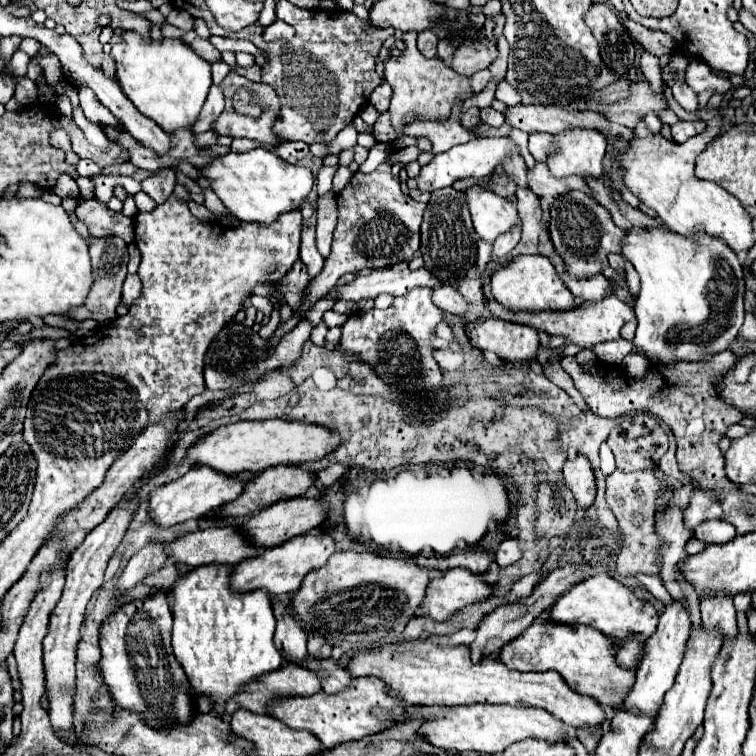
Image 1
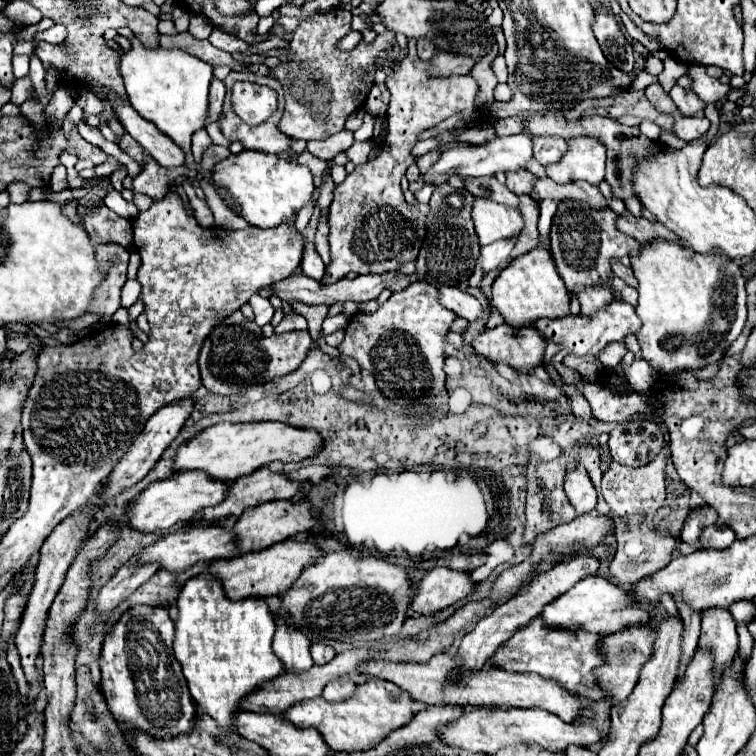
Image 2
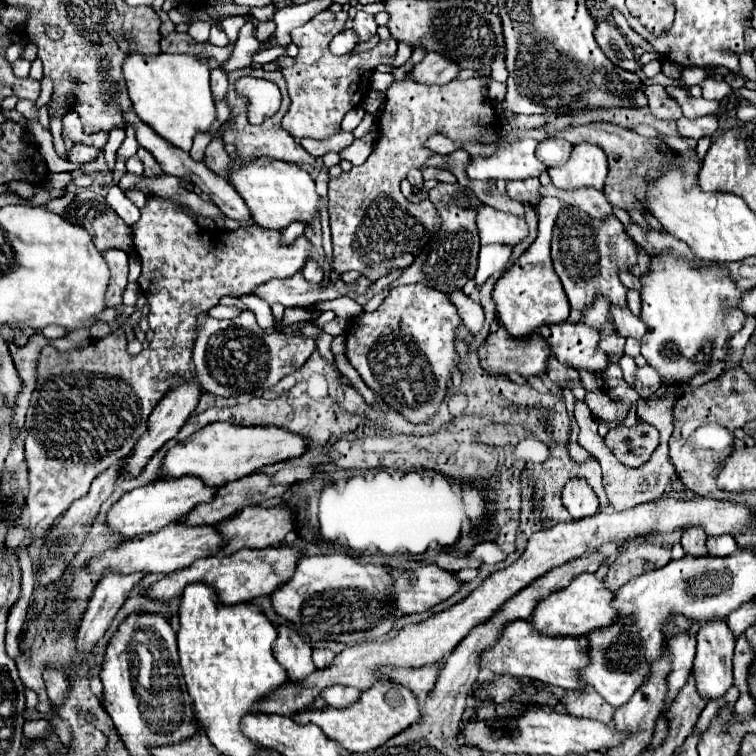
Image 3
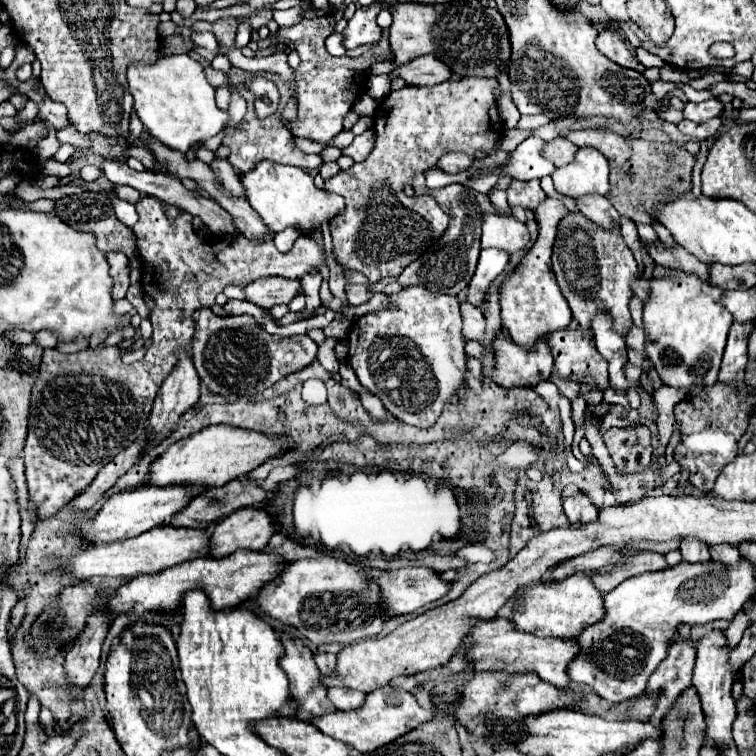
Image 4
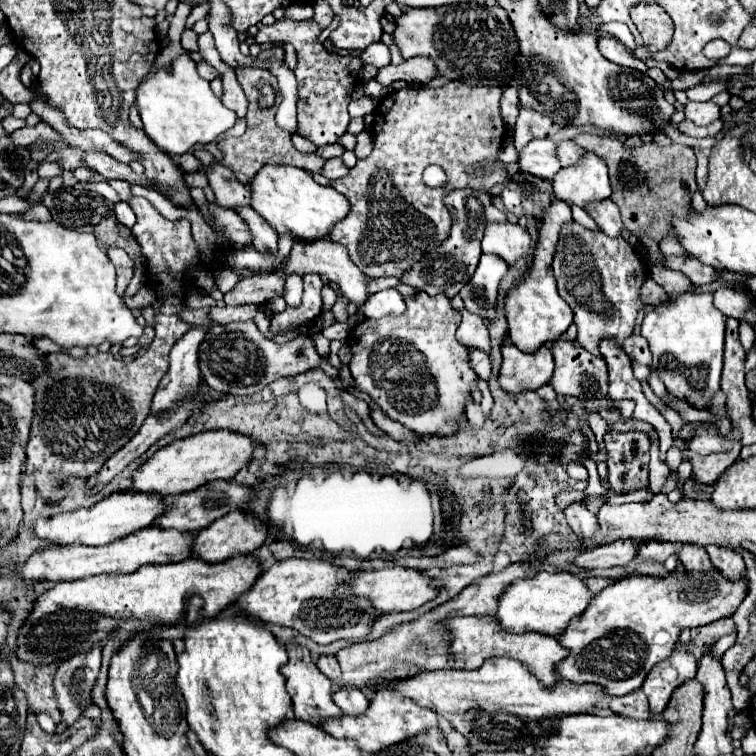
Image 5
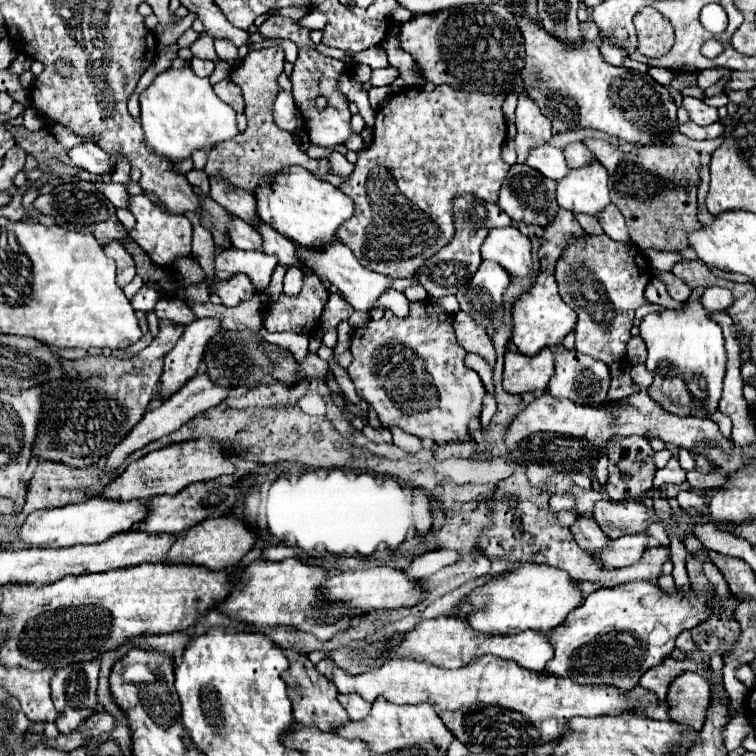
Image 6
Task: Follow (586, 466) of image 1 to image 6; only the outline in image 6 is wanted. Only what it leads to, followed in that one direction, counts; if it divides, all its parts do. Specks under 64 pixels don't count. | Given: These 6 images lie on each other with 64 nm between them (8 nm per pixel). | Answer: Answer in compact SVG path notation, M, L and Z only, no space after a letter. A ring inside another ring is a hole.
M576 514L570 530L572 530L574 540L578 542L578 546L584 548L588 554L594 554L596 550L604 548L610 542L610 538L604 536L604 532L596 524L596 520L580 516L580 514Z

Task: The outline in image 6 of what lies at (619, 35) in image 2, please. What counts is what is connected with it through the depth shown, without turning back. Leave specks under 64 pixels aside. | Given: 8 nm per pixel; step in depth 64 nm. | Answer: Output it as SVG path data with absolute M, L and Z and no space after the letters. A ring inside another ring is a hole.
M604 40L602 46L600 46L600 54L602 54L602 58L604 58L608 64L614 64L614 66L626 66L626 68L638 70L638 72L646 72L646 70L648 70L646 64L640 64L640 62L636 62L636 60L630 60L628 54L626 54L626 50L620 48L620 46L614 46L612 42L606 42L606 40Z

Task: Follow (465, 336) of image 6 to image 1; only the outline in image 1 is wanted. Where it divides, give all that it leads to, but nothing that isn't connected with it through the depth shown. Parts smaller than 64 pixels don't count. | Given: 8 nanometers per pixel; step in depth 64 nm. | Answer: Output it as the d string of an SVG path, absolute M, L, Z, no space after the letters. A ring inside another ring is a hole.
M440 286L434 290L432 294L432 302L444 310L444 312L450 312L450 314L456 314L456 316L464 316L466 310L468 310L468 304L466 300L462 298L462 294L452 288L452 286Z

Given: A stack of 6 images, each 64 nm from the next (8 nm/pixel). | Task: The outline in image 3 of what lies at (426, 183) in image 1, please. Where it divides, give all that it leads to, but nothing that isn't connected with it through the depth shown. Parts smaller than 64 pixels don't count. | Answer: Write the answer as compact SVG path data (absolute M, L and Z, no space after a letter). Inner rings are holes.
M502 140L492 156L470 156L466 174L472 180L524 180L528 176L538 176L542 170L548 170L536 156L536 140Z

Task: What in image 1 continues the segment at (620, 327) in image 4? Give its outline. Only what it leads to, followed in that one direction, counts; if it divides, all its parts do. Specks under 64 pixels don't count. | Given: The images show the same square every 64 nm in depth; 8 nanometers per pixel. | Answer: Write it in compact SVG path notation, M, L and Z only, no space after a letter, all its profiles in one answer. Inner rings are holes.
M566 192L564 196L558 196L554 200L550 210L548 232L554 242L554 248L566 262L568 272L576 278L600 274L600 270L608 266L608 254L620 252L620 242L624 238L624 230L616 228L610 212L586 192Z

